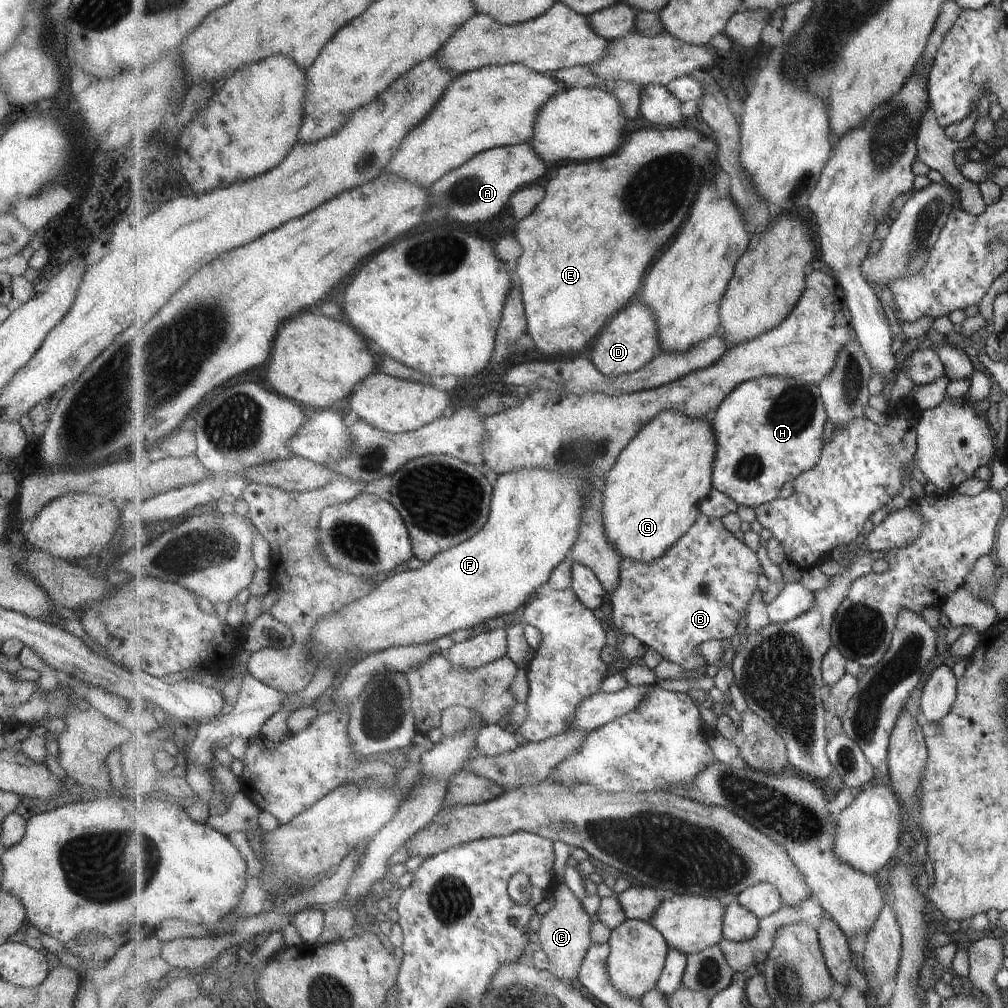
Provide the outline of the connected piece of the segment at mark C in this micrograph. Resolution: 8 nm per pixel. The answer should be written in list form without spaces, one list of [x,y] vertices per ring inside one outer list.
[[[564,883],[556,884],[552,898],[554,900],[553,910],[543,914],[537,932],[539,945],[549,957],[552,964],[551,972],[566,984],[572,984],[579,982],[579,973],[586,960],[587,951],[594,943],[591,940],[592,916],[583,910],[583,906],[579,904],[579,899]]]

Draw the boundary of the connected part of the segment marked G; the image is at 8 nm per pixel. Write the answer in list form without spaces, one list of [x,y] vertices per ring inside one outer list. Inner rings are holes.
[[[675,411],[662,412],[661,415],[656,416],[646,427],[642,428],[642,431],[634,438],[630,446],[622,452],[621,456],[618,458],[618,463],[604,476],[603,482],[601,483],[604,492],[602,508],[603,524],[607,538],[614,546],[614,549],[623,558],[631,559],[638,563],[653,564],[661,559],[662,556],[665,555],[675,543],[678,543],[679,539],[682,539],[683,536],[694,527],[694,524],[698,522],[703,499],[706,499],[714,488],[712,483],[712,472],[716,453],[716,438],[710,419],[712,419],[711,416],[709,416],[707,420],[692,419],[687,415],[681,415]]]

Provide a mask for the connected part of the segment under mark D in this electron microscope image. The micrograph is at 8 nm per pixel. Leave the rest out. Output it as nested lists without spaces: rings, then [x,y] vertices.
[[[641,302],[631,304],[606,324],[598,339],[589,346],[586,355],[605,376],[618,377],[634,373],[646,367],[659,352],[662,352],[658,334],[658,324],[651,308],[647,308]]]

